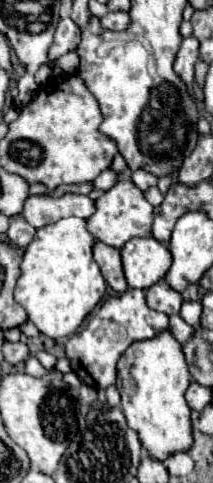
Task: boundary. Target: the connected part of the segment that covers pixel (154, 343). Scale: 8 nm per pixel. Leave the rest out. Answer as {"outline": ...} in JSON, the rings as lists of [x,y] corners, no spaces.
{"outline":[[[166,330],[158,334],[156,338],[134,342],[120,358],[118,362],[118,390],[122,396],[122,412],[126,414],[128,426],[138,432],[142,448],[148,452],[148,456],[154,456],[154,460],[166,460],[168,456],[176,452],[188,452],[194,444],[192,436],[192,422],[190,422],[190,408],[184,400],[184,392],[190,384],[190,372],[184,360],[182,346],[174,340],[174,336]]]}

